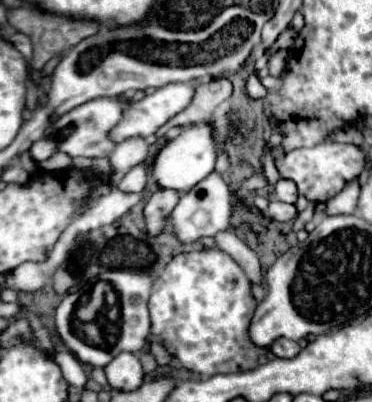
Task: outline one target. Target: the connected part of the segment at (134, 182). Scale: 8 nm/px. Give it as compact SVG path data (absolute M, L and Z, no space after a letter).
M149 159L147 163L143 163L143 165L133 167L133 169L121 179L119 189L121 189L121 191L127 191L127 193L139 193L139 191L143 191L143 189L147 187L149 179L151 179L151 169L149 169L149 165L151 165L151 159Z

